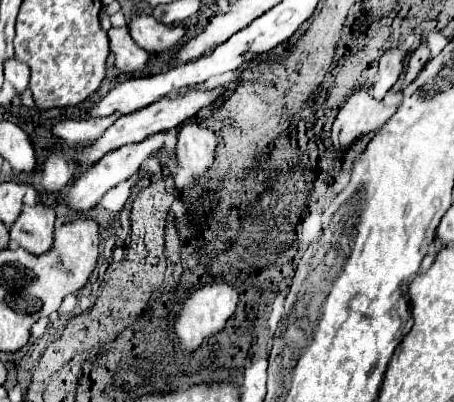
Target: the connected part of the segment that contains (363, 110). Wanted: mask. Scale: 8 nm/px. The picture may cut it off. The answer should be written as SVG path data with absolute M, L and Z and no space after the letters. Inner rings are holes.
M361 83L343 103L339 109L333 129L331 129L331 139L333 145L339 153L343 153L355 139L361 135L367 135L381 127L389 117L391 111L387 111L383 101L375 101L371 97L371 83Z

